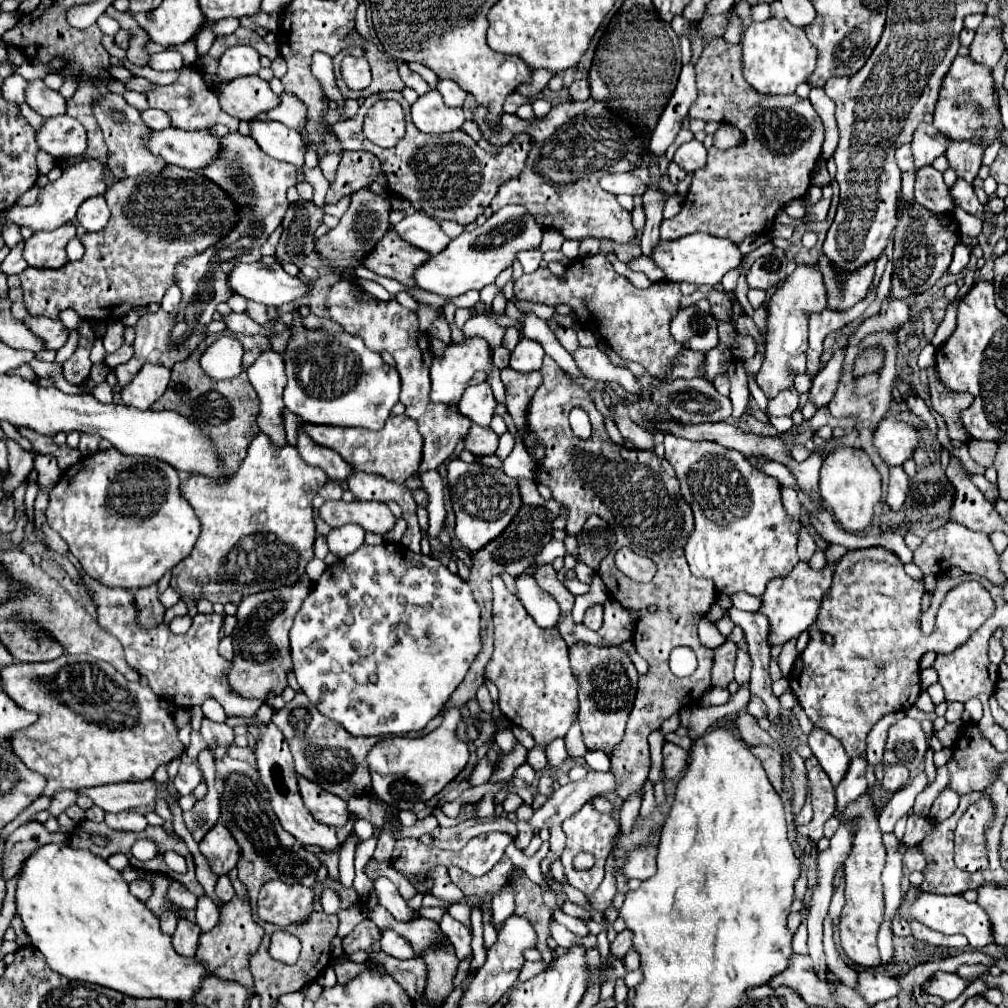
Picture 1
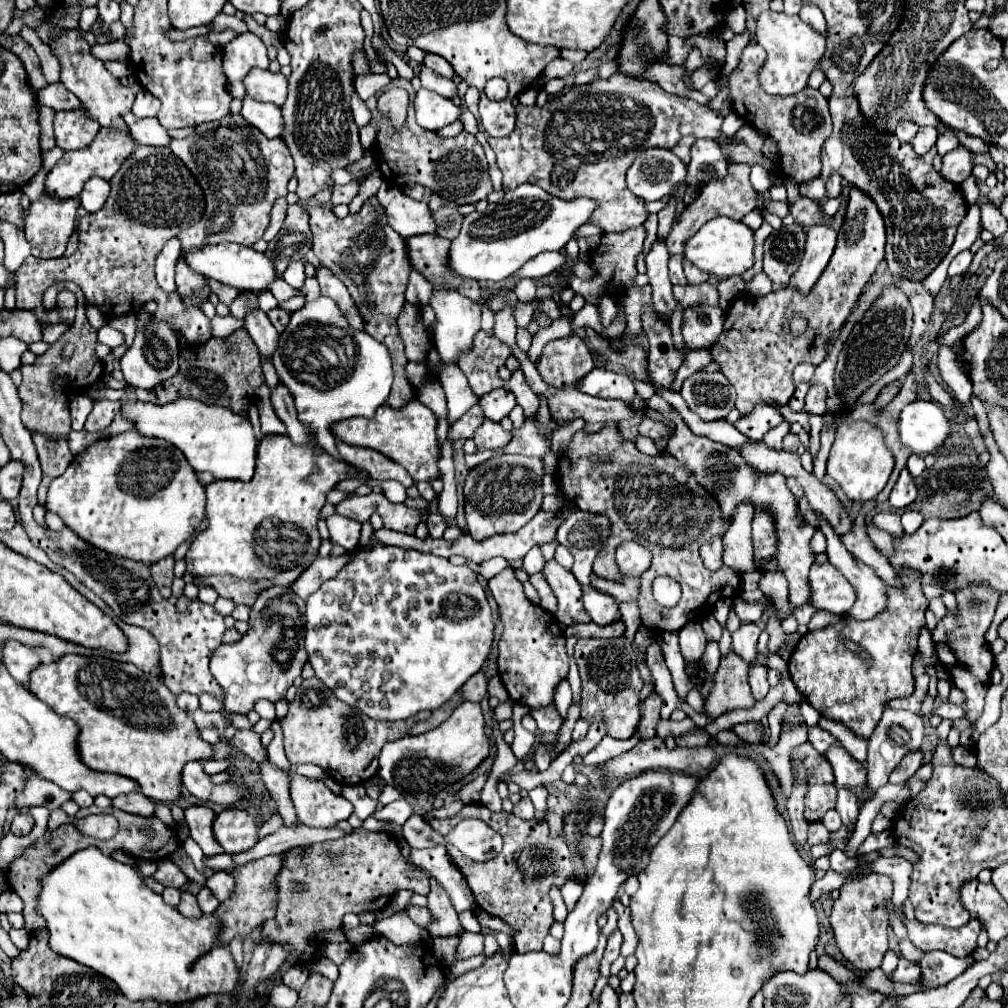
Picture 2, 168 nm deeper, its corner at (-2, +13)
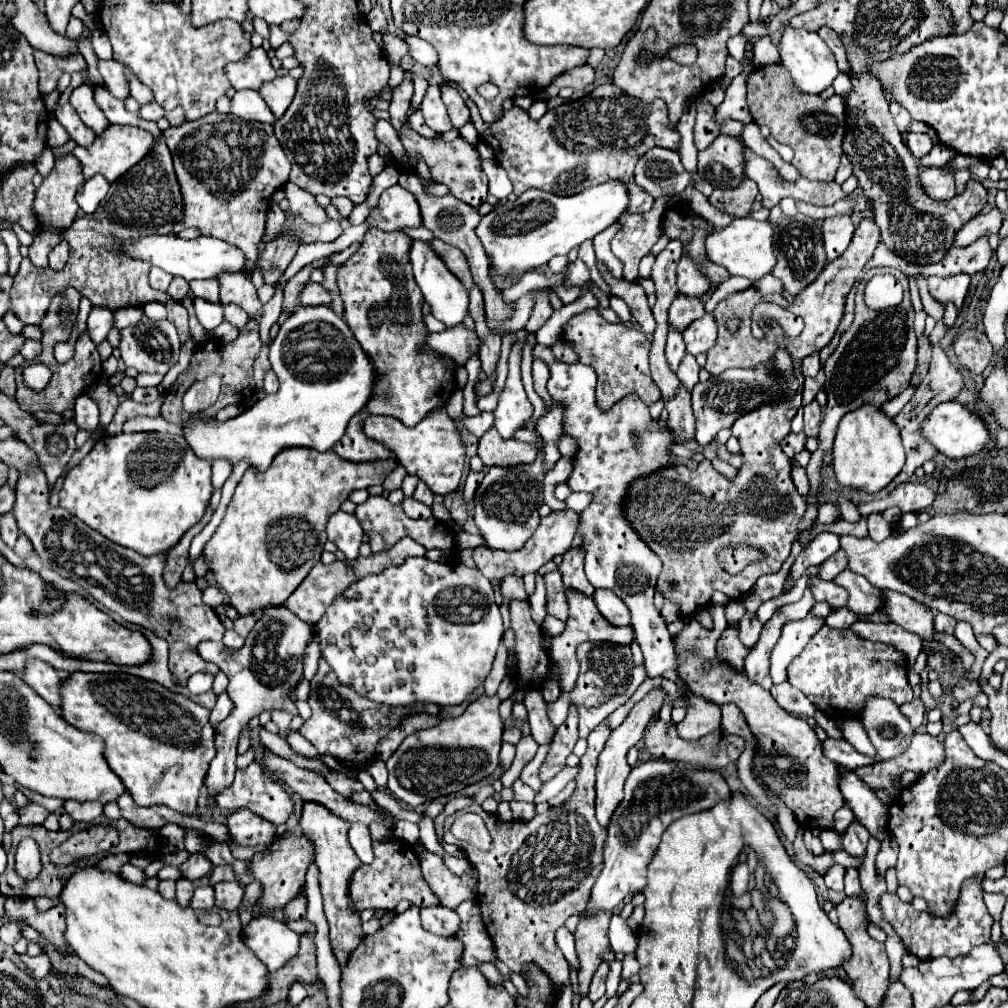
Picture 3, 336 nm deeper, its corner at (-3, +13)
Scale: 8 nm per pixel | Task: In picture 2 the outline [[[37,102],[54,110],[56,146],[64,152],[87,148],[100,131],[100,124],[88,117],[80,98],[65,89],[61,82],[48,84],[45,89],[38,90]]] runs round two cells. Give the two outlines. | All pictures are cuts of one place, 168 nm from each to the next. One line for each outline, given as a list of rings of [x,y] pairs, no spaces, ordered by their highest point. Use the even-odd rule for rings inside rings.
[[[61,82],[48,84],[45,89],[38,90],[37,102],[43,107],[53,109],[54,112],[83,108],[80,98],[69,89],[65,89]]]
[[[84,108],[55,112],[53,126],[56,146],[64,152],[87,148],[101,128]]]

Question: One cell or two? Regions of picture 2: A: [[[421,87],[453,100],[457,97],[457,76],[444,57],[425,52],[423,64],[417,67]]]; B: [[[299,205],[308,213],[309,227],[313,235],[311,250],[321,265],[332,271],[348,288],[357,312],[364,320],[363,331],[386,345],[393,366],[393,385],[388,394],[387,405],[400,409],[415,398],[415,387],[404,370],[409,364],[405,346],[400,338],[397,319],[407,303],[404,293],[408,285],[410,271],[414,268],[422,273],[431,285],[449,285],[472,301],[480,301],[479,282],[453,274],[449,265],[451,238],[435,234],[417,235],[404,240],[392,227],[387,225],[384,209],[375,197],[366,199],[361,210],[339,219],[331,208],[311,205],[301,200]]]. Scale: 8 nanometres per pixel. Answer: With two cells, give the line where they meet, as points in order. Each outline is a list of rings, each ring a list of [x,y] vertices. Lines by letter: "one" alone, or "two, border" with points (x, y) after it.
A: two, border (423, 63), (425, 66), (456, 82)
B: two, border (407, 240), (407, 255), (412, 268)

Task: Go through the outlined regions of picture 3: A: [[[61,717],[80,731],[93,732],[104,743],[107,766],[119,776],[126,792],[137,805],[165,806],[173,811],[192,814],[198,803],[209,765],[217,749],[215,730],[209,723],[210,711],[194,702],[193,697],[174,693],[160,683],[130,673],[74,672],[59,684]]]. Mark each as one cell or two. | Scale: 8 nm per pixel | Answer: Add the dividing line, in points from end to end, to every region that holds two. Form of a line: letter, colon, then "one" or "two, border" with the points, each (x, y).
A: one

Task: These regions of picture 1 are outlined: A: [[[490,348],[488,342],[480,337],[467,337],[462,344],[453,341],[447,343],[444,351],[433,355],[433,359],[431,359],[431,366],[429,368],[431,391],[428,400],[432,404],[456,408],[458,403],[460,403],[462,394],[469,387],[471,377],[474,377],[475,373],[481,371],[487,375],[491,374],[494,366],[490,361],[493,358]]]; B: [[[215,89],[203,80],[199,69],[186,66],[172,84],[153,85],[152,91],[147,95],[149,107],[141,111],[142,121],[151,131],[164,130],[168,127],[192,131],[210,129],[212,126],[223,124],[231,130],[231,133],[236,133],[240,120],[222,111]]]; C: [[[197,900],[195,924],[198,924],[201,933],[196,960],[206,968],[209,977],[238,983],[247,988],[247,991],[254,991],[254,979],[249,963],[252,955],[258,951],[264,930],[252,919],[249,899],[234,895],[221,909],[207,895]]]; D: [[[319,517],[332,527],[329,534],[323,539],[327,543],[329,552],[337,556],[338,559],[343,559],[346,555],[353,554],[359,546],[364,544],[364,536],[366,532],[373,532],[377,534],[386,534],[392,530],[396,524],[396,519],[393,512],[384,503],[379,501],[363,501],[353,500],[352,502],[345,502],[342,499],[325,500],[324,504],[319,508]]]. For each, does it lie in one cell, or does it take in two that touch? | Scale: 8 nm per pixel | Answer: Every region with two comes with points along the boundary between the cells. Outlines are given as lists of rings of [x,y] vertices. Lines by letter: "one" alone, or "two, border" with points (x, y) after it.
A: one
B: two, border (149, 107), (162, 109), (169, 116), (171, 126)
C: two, border (220, 909), (219, 919), (215, 926), (201, 933)
D: two, border (332, 529), (343, 523), (353, 522), (359, 524), (366, 531)

